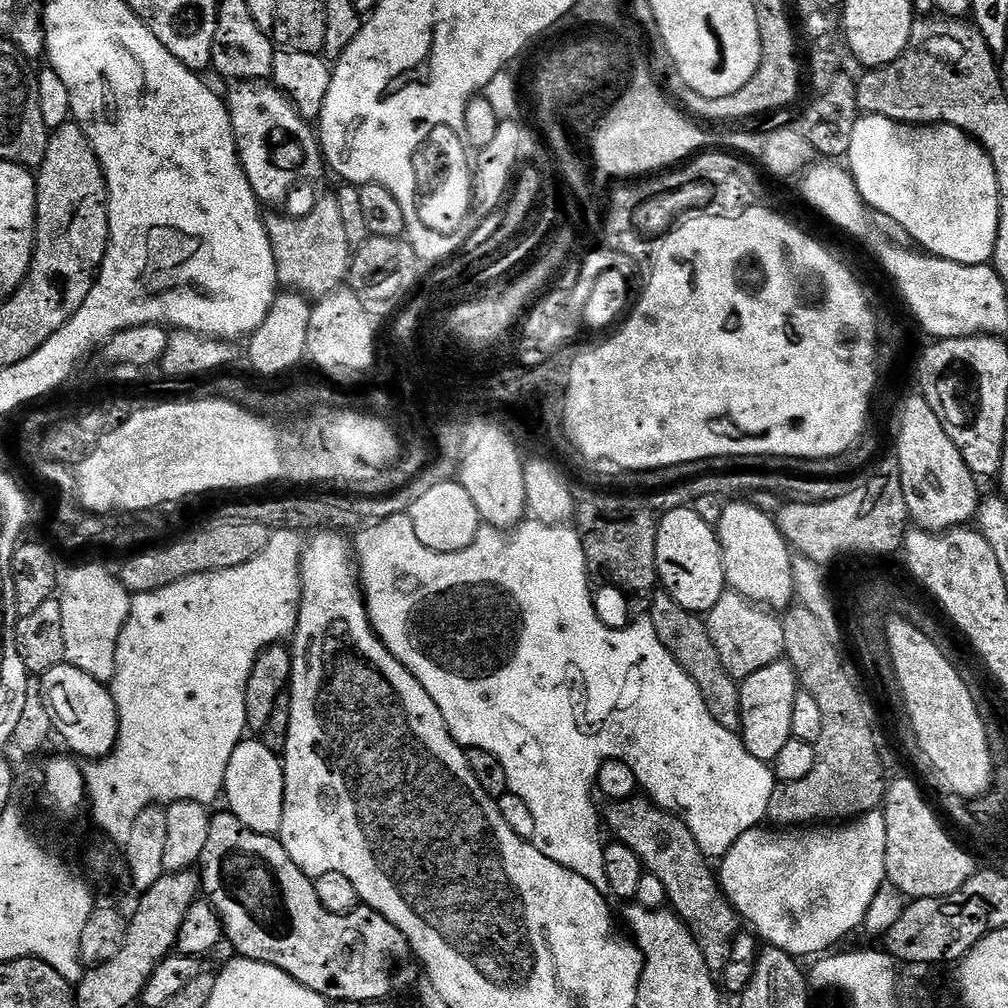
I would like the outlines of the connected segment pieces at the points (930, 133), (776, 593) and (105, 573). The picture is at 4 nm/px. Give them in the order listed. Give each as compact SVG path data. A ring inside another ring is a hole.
M864 114L855 121L850 134L850 148L846 157L846 167L851 172L865 205L873 213L881 212L889 218L894 218L894 221L898 222L907 234L910 234L913 242L917 245L921 244L919 247L925 253L941 256L943 260L958 262L959 264L987 264L991 261L994 242L998 234L998 178L994 174L994 166L990 162L986 150L973 136L967 136L965 132L949 124L900 124L898 121L885 116Z
M745 502L725 503L718 525L718 535L724 583L731 591L742 594L754 604L767 606L772 610L784 610L793 603L794 552L771 515Z
M80 564L72 568L62 580L62 587L58 592L58 599L62 606L62 635L66 641L65 661L70 666L78 666L78 670L90 674L90 678L98 678L98 682L111 685L116 673L116 651L122 628L130 618L130 606L133 593L120 581L115 571L103 568L100 564Z

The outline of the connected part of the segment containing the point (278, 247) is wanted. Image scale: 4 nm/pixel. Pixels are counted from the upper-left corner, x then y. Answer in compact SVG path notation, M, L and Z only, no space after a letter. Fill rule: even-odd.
M335 195L322 197L301 220L269 215L266 223L274 250L276 278L285 289L309 298L323 298L347 281L354 249L346 242L346 230L342 227L342 214L338 211Z

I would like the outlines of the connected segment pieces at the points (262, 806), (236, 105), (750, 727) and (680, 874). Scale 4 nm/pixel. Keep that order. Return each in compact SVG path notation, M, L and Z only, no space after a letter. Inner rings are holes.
M245 738L230 754L230 766L226 766L226 782L222 793L228 799L227 811L233 812L238 822L258 834L276 836L282 826L284 809L284 762L271 752L260 738Z
M236 82L226 92L230 122L246 178L261 205L284 204L299 184L326 172L324 154L313 125L303 120L292 101L268 82Z
M781 658L775 664L758 670L758 674L750 674L740 684L740 727L738 735L743 740L746 750L754 754L754 758L765 762L775 762L782 746L790 742L792 723L794 722L794 698L798 691L796 671L787 659Z
M637 794L631 800L609 803L608 828L621 844L630 846L634 854L644 863L646 872L662 882L668 895L667 903L692 931L706 958L706 966L713 974L723 974L726 958L730 958L730 946L742 931L742 917L736 913L732 903L720 889L717 873L710 865L709 857L698 846L690 826L677 813L659 808L657 804Z

